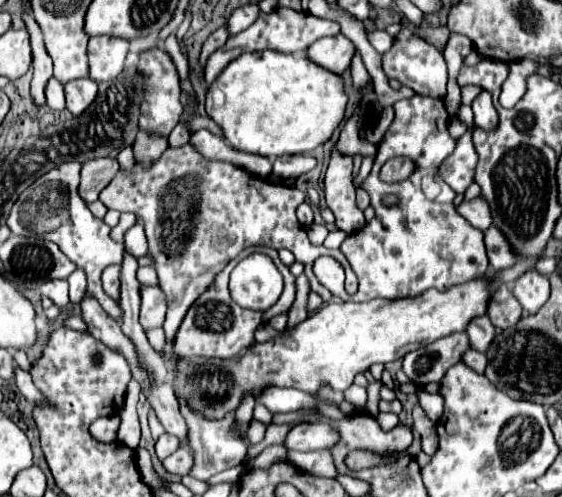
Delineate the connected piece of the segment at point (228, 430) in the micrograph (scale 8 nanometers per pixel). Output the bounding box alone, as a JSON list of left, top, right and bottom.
[178,398,252,480]

